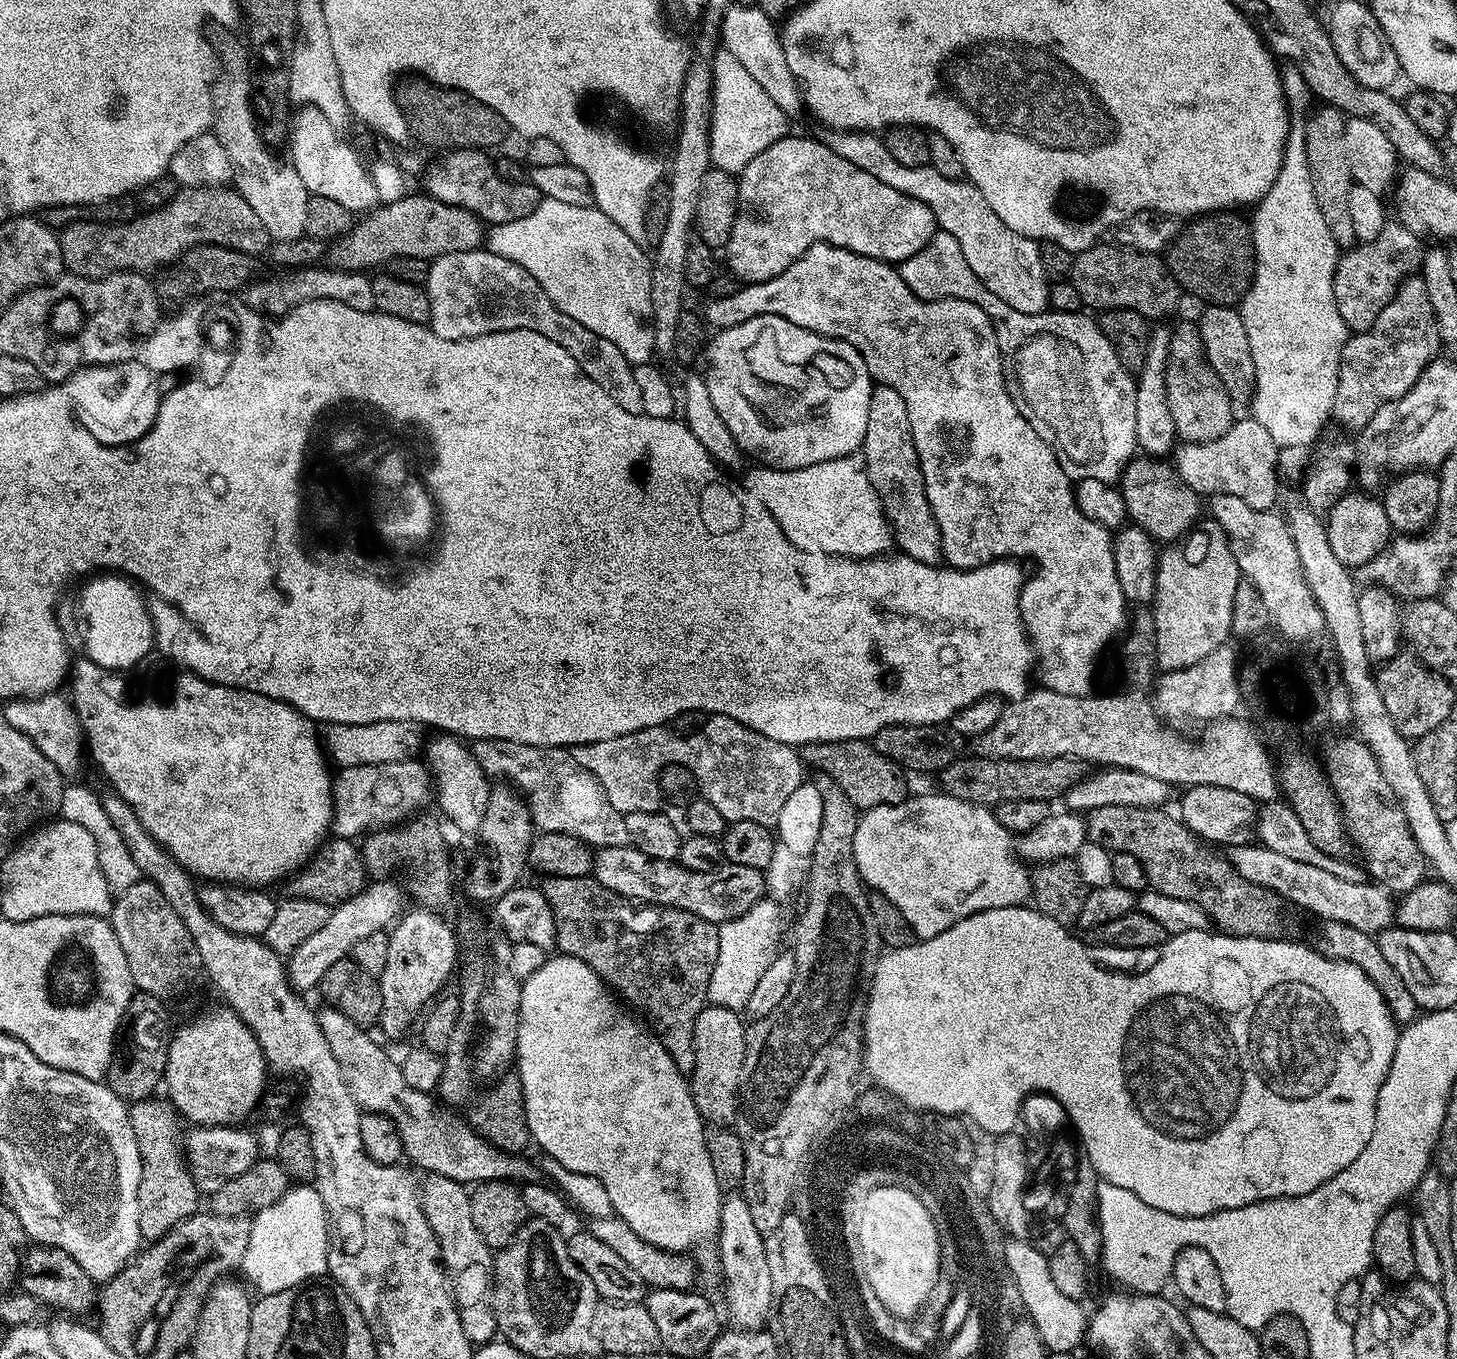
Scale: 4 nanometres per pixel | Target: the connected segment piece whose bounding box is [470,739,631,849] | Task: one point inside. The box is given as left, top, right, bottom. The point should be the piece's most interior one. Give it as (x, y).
(563, 798)

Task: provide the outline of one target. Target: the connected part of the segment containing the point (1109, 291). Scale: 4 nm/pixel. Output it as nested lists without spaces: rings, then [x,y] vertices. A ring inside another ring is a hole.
[[[1098,242],[1094,247],[1073,257],[1069,276],[1077,287],[1084,307],[1094,312],[1106,309],[1137,310],[1149,320],[1168,315],[1178,304],[1182,290],[1169,271],[1165,261],[1155,254],[1148,254],[1115,242]]]

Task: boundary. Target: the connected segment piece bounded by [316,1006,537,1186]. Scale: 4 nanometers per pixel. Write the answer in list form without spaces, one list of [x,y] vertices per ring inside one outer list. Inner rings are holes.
[[[331,1006],[319,1009],[316,1021],[330,1044],[338,1070],[356,1105],[364,1112],[386,1114],[386,1118],[394,1122],[398,1138],[402,1138],[405,1157],[409,1161],[412,1159],[418,1167],[425,1168],[425,1173],[445,1176],[465,1186],[486,1180],[532,1182],[537,1179],[536,1168],[527,1160],[527,1155],[495,1148],[473,1130],[467,1119],[459,1120],[452,1113],[455,1111],[441,1106],[429,1093],[414,1090],[414,1086],[407,1084],[406,1078],[402,1078],[400,1064],[392,1061],[376,1045],[375,1038],[368,1033],[371,1031],[350,1022],[346,1014]]]

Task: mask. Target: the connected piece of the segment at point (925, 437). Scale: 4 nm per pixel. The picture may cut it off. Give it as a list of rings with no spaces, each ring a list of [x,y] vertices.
[[[815,244],[805,250],[796,261],[792,263],[789,268],[782,270],[782,274],[778,274],[774,278],[770,278],[766,282],[758,282],[757,284],[744,284],[734,294],[729,296],[718,296],[707,301],[709,304],[702,308],[702,315],[709,325],[713,324],[713,329],[719,330],[721,328],[729,328],[730,326],[738,326],[742,322],[750,322],[750,318],[755,316],[764,316],[765,314],[774,314],[775,316],[781,316],[786,318],[790,322],[794,322],[794,326],[802,326],[806,330],[810,330],[814,334],[822,334],[823,336],[829,336],[835,340],[845,340],[850,342],[850,346],[854,346],[854,350],[858,350],[858,354],[862,354],[862,358],[866,362],[866,366],[870,370],[873,381],[876,384],[885,384],[890,386],[894,390],[898,390],[898,395],[902,398],[902,402],[906,402],[906,414],[910,414],[910,430],[912,431],[912,437],[914,438],[914,446],[916,447],[916,453],[920,459],[920,469],[922,470],[922,478],[924,479],[924,485],[926,486],[926,498],[930,502],[932,507],[932,513],[934,518],[938,522],[938,530],[942,534],[942,550],[944,551],[944,560],[947,561],[951,567],[954,568],[977,568],[983,564],[988,564],[991,560],[1003,560],[1005,558],[1019,558],[1021,561],[1033,560],[1037,564],[1036,573],[1029,575],[1024,581],[1024,587],[1020,590],[1020,617],[1024,619],[1024,628],[1028,632],[1028,638],[1032,641],[1032,651],[1034,653],[1034,664],[1038,669],[1038,676],[1040,672],[1039,683],[1045,688],[1054,690],[1058,694],[1066,694],[1067,696],[1087,696],[1093,691],[1092,683],[1096,680],[1096,667],[1100,664],[1100,655],[1104,652],[1104,647],[1108,643],[1117,639],[1118,633],[1123,629],[1126,623],[1126,601],[1122,594],[1122,586],[1118,586],[1118,574],[1114,570],[1114,550],[1112,549],[1112,536],[1110,535],[1109,529],[1097,521],[1091,521],[1090,518],[1086,518],[1086,515],[1082,514],[1082,510],[1076,505],[1076,494],[1074,491],[1073,481],[1069,480],[1066,473],[1062,470],[1062,466],[1058,462],[1058,458],[1054,454],[1054,450],[1046,443],[1044,437],[1038,434],[1038,430],[1034,430],[1034,426],[1030,426],[1030,422],[1020,412],[1020,405],[1014,399],[1013,393],[1010,391],[1006,377],[1004,375],[1004,359],[1000,357],[1000,347],[998,346],[998,338],[996,337],[996,331],[994,326],[990,322],[990,318],[986,314],[986,310],[982,310],[974,302],[966,302],[965,300],[923,300],[918,298],[910,290],[910,286],[906,286],[906,282],[900,277],[899,271],[887,260],[875,260],[869,256],[863,256],[857,252],[851,252],[845,248],[839,248],[833,244]]]

